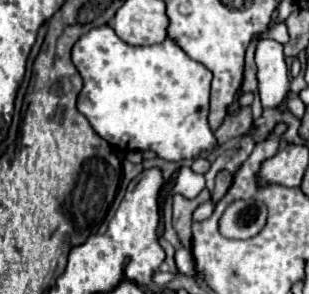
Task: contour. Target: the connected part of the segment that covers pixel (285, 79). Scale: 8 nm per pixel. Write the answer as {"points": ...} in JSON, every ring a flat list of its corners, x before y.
{"points":[[261,40,255,52,259,96,263,108,279,106,289,94,289,70,283,56,283,46,275,40]]}

